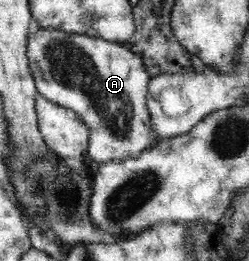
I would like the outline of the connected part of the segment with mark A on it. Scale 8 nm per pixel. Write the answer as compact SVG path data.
M39 26L36 32L29 32L27 54L37 91L45 99L51 100L54 104L72 110L86 123L89 130L88 154L92 162L96 162L96 164L106 164L112 162L112 160L124 160L126 158L140 156L140 153L153 147L152 144L156 142L157 134L156 131L152 131L152 125L150 125L151 115L149 114L147 105L147 92L149 82L152 78L146 70L141 56L136 55L128 45L117 44L100 38L88 38L88 36L84 36L83 34L68 33L62 29L56 29L54 26L52 26L52 28L42 28L42 26Z

